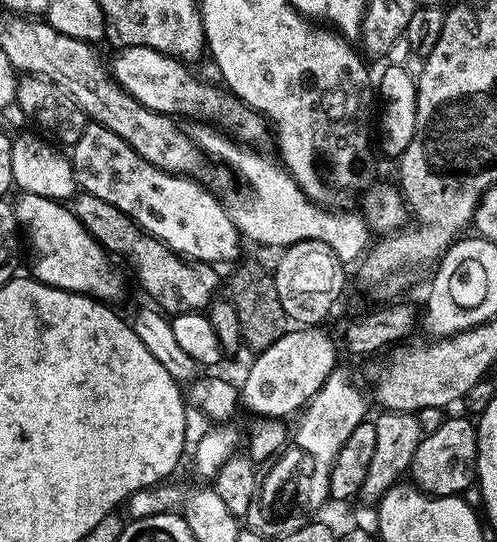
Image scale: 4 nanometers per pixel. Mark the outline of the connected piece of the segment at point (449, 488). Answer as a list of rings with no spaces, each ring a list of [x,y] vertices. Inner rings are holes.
[[[454,416],[425,433],[410,463],[409,479],[429,496],[462,496],[478,475],[478,429],[475,421]]]

